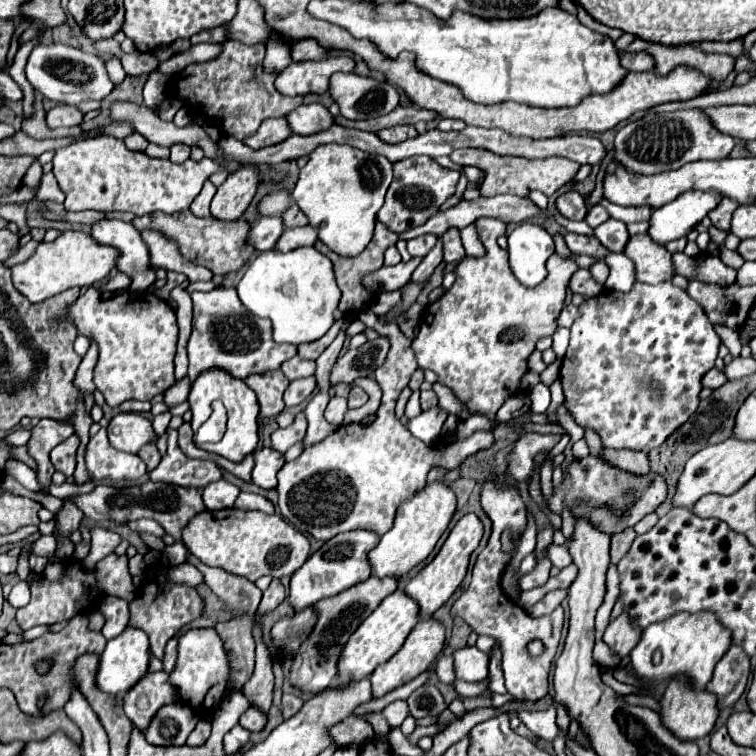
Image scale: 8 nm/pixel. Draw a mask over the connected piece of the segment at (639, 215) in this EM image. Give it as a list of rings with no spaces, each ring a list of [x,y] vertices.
[[[600,200],[600,206],[606,206],[606,210],[610,212],[612,218],[622,220],[626,224],[650,218],[650,208],[622,208],[622,206],[616,206],[616,204],[606,204],[604,200]]]

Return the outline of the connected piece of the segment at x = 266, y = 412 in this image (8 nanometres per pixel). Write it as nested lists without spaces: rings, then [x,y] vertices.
[[[282,370],[254,374],[254,376],[248,376],[244,382],[256,392],[262,416],[278,416],[284,410],[282,394],[290,384],[290,380],[284,376]]]

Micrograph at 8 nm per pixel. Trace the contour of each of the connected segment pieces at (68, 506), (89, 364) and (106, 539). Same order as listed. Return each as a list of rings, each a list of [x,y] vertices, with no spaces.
[[[64,498],[64,504],[62,504],[62,510],[58,512],[58,530],[68,536],[70,532],[78,530],[78,524],[80,520],[84,518],[82,510],[76,506],[76,502],[72,498]]]
[[[90,342],[90,348],[84,354],[82,364],[78,368],[78,376],[76,376],[76,384],[78,384],[82,394],[96,390],[96,386],[94,386],[94,366],[96,366],[96,362],[98,362],[98,346],[96,346],[96,342]]]
[[[94,526],[94,528],[90,530],[90,534],[92,534],[92,550],[90,550],[90,554],[82,560],[82,564],[84,564],[86,568],[92,568],[98,560],[102,560],[104,556],[112,554],[114,548],[116,548],[118,542],[120,542],[120,536],[118,536],[118,534],[114,534],[114,532],[110,532],[110,530],[104,530],[104,528],[100,528],[100,526]]]

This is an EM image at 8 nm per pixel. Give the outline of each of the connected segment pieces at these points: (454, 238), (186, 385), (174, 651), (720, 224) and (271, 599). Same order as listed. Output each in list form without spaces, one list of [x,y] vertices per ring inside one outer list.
[[[450,228],[450,232],[446,232],[442,238],[444,238],[444,262],[448,264],[460,262],[462,256],[466,256],[460,240],[460,232],[456,228]]]
[[[184,378],[182,382],[178,382],[178,384],[170,386],[170,388],[168,388],[168,392],[164,394],[164,402],[166,402],[166,406],[168,406],[168,408],[172,408],[172,406],[176,406],[176,404],[186,402],[188,392],[190,392],[190,382],[188,382],[188,378]]]
[[[174,636],[168,644],[166,644],[166,656],[164,656],[164,670],[170,674],[176,666],[176,658],[178,658],[178,636]]]
[[[724,198],[718,208],[714,208],[708,216],[712,220],[712,226],[716,226],[718,230],[724,230],[724,232],[730,232],[730,220],[732,220],[732,214],[734,210],[738,208],[738,204],[730,198]]]
[[[272,580],[270,588],[268,588],[268,590],[264,592],[264,596],[262,596],[262,602],[260,602],[260,606],[258,606],[258,614],[264,614],[264,612],[268,612],[268,610],[274,610],[284,598],[286,598],[286,590],[284,590],[282,582],[280,582],[280,580]]]

